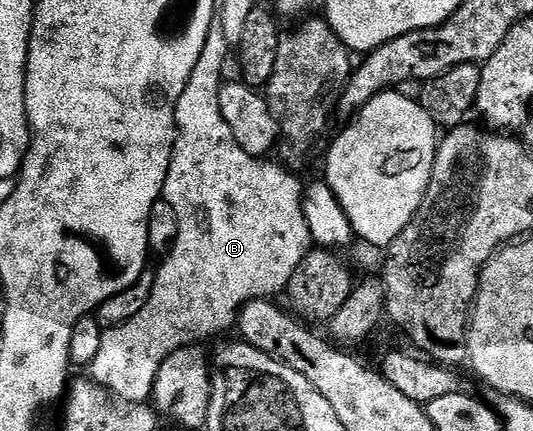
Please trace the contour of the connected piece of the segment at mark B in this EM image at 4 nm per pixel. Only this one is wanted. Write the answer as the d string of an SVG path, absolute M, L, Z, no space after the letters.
M219 16L213 17L212 23L210 24L210 36L206 36L206 44L202 47L202 56L198 56L198 64L194 64L194 72L190 72L190 80L186 80L186 88L182 88L182 96L178 96L178 104L176 105L176 129L178 131L176 135L176 143L174 144L174 148L172 149L172 159L170 160L170 168L168 169L168 175L166 176L166 184L164 185L164 193L162 195L163 201L166 203L168 201L168 206L172 209L172 214L176 217L176 243L172 246L172 251L168 254L168 259L165 260L164 263L160 266L160 271L156 274L156 279L152 282L152 291L148 294L148 303L145 304L144 307L141 308L140 311L137 312L133 318L128 318L125 320L121 326L108 326L105 329L104 335L102 336L102 344L98 347L98 356L94 356L94 360L92 361L92 365L90 367L90 378L91 381L97 382L100 386L103 386L105 390L108 391L109 394L112 395L113 398L121 401L121 402L142 402L147 403L152 396L152 389L154 388L154 380L158 376L158 368L162 368L162 362L166 360L166 356L170 356L174 353L174 351L180 349L182 346L187 346L189 344L195 343L197 340L204 340L200 338L208 338L211 334L220 334L223 330L228 330L237 325L240 309L243 308L245 304L248 302L255 302L257 300L268 300L273 296L272 294L280 294L283 295L285 291L288 289L288 281L294 276L294 272L298 268L298 264L302 264L302 260L308 254L309 250L313 249L314 241L311 236L310 228L307 226L306 216L304 215L304 193L305 193L305 183L300 183L298 179L295 178L297 176L291 169L285 168L279 161L269 160L267 157L255 158L254 156L250 156L250 152L246 152L246 148L242 148L242 144L238 144L238 140L234 140L234 132L230 132L230 124L227 120L222 116L222 112L220 111L220 105L218 104L218 96L220 95L220 87L222 83L225 81L226 75L224 75L224 65L228 62L228 53L230 53L230 47L228 45L228 41L226 40L226 35L222 32L222 20Z

